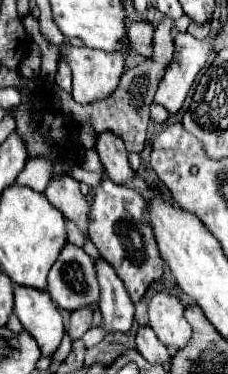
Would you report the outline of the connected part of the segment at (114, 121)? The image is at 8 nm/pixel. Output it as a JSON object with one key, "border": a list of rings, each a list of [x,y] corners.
{"border":[[[162,17],[160,25],[156,27],[156,33],[154,33],[154,57],[146,59],[144,63],[140,63],[132,69],[126,69],[122,73],[122,79],[120,79],[116,91],[110,97],[106,97],[102,101],[94,101],[90,105],[78,105],[70,93],[60,91],[56,97],[58,109],[72,119],[80,119],[82,123],[90,121],[90,125],[96,133],[104,133],[104,131],[114,133],[116,137],[120,137],[124,141],[128,153],[140,153],[146,145],[146,129],[148,129],[148,121],[150,121],[150,105],[154,101],[154,93],[158,89],[160,79],[164,77],[166,65],[172,61],[172,55],[174,55],[174,43],[170,39],[172,25],[174,25],[174,21],[170,21],[168,17]]]}

